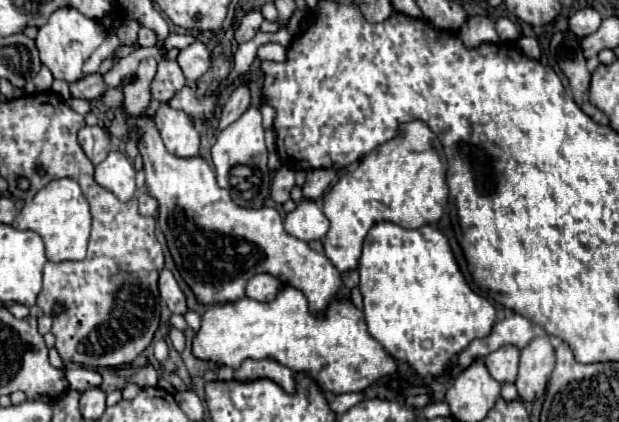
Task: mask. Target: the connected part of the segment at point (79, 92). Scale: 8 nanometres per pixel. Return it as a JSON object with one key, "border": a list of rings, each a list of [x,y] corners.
{"border":[[[89,74],[89,76],[73,82],[69,88],[71,88],[73,98],[85,98],[85,100],[99,98],[105,92],[105,84],[103,84],[101,74]]]}

